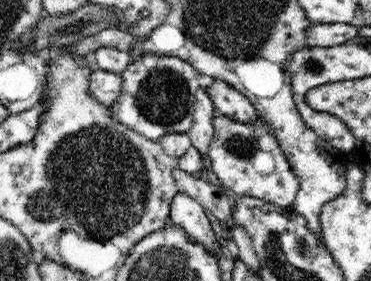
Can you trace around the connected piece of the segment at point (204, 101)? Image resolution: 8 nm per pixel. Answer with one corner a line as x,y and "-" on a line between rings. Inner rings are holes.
200,87
196,94
196,104
194,108
193,124
188,132
191,138
192,147
198,150
198,153
204,158
206,165
209,165
209,147
214,136
214,118
216,116
214,103
208,97
206,88

